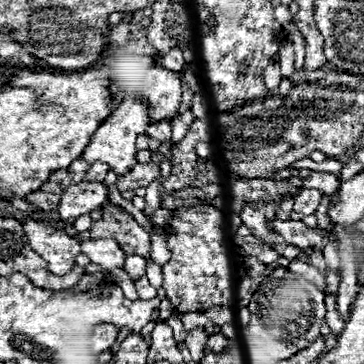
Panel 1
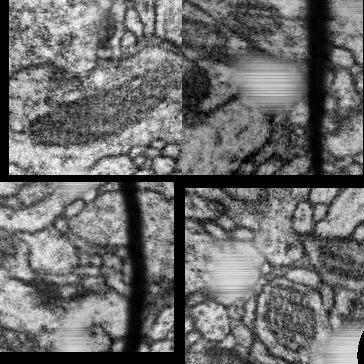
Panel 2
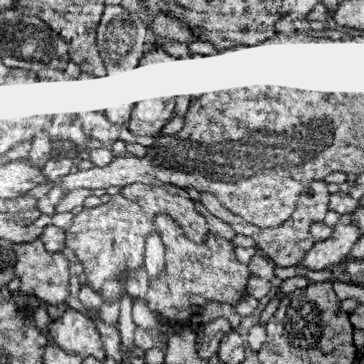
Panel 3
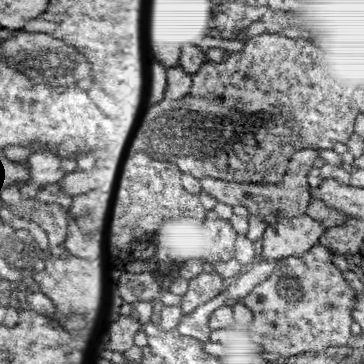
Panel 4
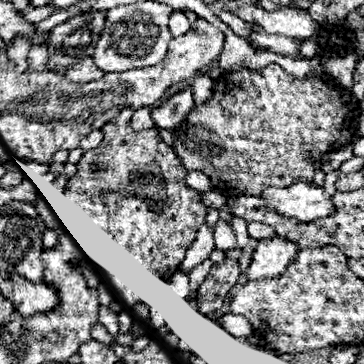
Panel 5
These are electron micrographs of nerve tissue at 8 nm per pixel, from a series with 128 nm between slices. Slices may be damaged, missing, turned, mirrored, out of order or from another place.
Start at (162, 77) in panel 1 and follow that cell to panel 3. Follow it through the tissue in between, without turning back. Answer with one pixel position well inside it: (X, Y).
(153, 109)

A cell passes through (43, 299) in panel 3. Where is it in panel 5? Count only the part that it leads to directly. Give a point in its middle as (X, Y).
(24, 345)

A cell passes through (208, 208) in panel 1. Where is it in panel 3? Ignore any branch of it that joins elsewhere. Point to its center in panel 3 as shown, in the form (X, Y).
(193, 273)

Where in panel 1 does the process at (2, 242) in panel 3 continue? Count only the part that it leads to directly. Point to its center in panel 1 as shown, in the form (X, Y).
(1, 246)

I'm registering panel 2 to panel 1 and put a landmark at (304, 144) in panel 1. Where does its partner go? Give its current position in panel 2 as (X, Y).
(140, 133)

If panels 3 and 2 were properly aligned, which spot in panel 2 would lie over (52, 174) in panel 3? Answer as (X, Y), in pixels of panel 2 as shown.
(258, 139)

